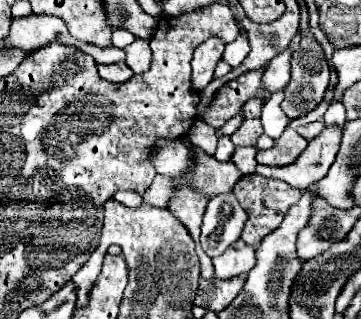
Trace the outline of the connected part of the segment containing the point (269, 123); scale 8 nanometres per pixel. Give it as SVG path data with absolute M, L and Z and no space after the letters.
M284 88L276 90L276 94L272 94L272 98L264 104L264 110L262 110L264 132L274 140L282 136L282 132L286 130L286 126L290 122L290 118L286 118L286 114L280 108L282 100L284 100Z

